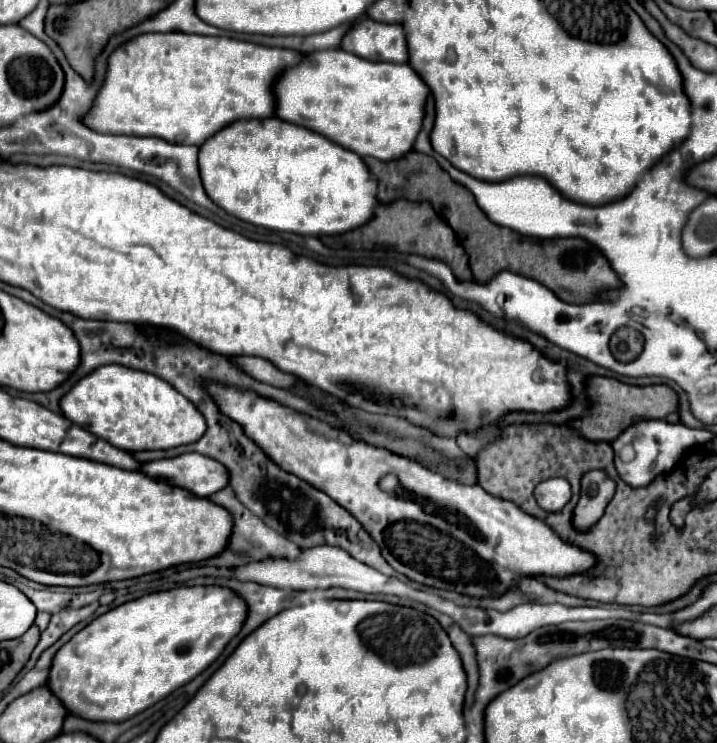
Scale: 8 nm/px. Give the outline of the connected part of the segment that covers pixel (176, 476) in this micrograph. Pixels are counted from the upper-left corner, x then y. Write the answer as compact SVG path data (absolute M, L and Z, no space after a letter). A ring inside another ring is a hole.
M182 454L176 458L148 462L142 464L142 472L156 480L176 484L200 498L220 492L230 480L224 464L202 454Z

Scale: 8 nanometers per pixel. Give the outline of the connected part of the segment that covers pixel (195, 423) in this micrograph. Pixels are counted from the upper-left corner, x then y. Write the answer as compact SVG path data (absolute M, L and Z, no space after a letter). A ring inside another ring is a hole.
M120 364L100 366L96 372L90 372L76 382L60 404L66 418L128 452L186 446L200 440L206 432L206 422L198 408L168 382L150 372L132 370Z

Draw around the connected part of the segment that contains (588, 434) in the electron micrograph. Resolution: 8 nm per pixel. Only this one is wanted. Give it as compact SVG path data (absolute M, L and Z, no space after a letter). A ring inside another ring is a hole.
M594 376L590 380L588 394L592 396L592 400L596 400L594 410L588 418L572 422L572 426L578 428L584 438L594 440L594 442L614 442L620 436L620 432L624 432L628 426L632 426L640 420L666 420L666 422L674 422L674 424L680 422L678 394L664 384L630 386L630 384L622 384L620 380L614 380L614 378Z

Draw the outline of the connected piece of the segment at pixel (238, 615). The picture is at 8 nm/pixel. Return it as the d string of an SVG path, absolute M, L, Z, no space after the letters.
M192 586L146 594L138 600L112 608L74 634L54 654L46 686L56 694L56 698L60 698L68 714L96 722L128 720L160 702L176 688L188 684L206 666L210 666L224 646L240 632L244 612L244 600L238 600L238 594L220 586Z

